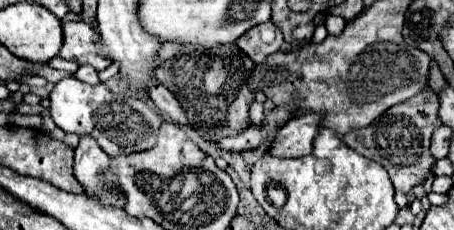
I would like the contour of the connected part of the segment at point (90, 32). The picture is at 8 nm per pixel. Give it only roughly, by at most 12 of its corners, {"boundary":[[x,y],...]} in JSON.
{"boundary":[[83,20],[63,24],[59,56],[105,70],[97,32]]}

